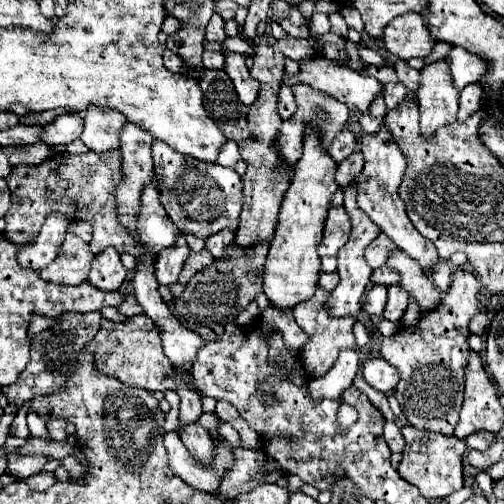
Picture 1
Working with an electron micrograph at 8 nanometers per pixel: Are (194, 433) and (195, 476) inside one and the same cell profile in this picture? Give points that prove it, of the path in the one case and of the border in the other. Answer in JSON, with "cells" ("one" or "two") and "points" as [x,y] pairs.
{"cells":"two","points":[[179,433],[184,446],[188,448],[196,462],[207,467],[213,466],[215,453]]}

